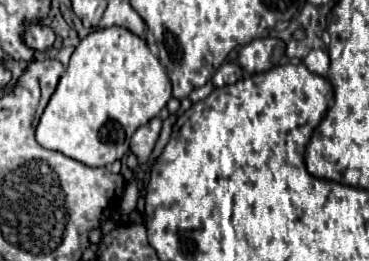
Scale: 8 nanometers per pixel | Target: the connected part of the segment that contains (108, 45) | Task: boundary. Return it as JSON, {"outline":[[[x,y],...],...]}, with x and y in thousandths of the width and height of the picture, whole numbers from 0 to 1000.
{"outline":[[[295,103],[241,126],[192,211],[187,257],[171,280],[144,372],[133,379],[106,479],[100,479],[100,548],[122,571],[160,579],[236,640],[290,640],[350,586],[350,533],[371,487],[404,471],[404,456],[431,448],[436,418],[453,410],[463,379],[463,318],[425,234],[404,172],[328,103]]]}

